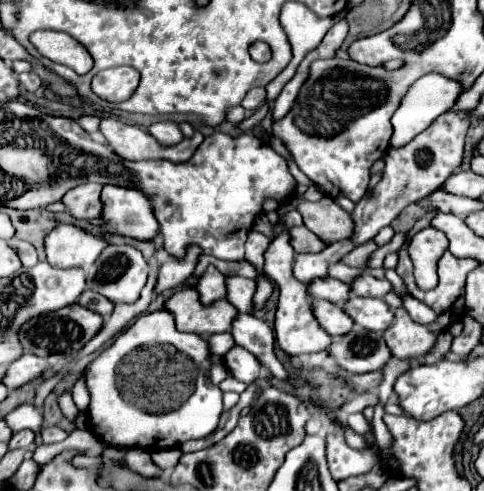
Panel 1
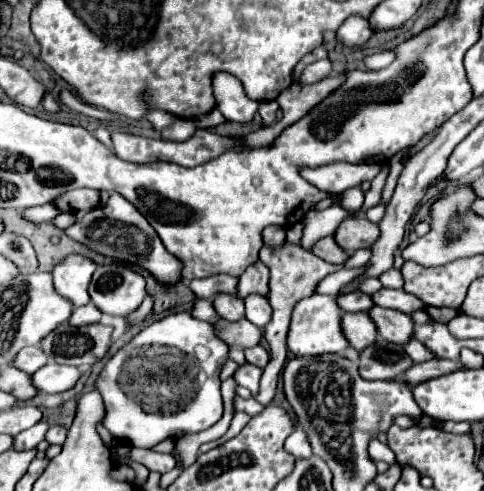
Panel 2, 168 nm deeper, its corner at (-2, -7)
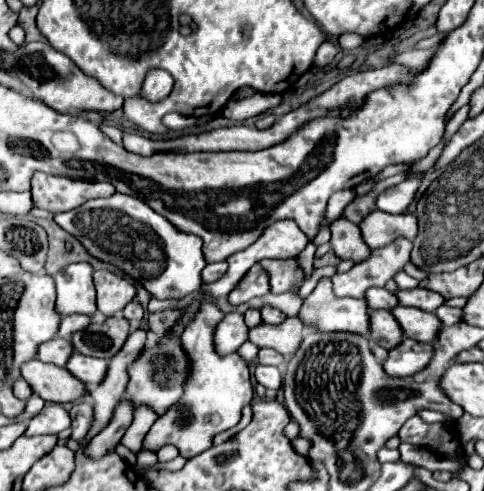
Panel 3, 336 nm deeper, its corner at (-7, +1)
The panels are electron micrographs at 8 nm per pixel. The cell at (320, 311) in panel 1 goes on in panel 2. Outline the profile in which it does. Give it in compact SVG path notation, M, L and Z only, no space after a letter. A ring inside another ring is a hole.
M345 312L341 322L349 344L359 352L367 348L367 344L375 344L377 328L375 328L375 322L365 312L355 312L355 314Z

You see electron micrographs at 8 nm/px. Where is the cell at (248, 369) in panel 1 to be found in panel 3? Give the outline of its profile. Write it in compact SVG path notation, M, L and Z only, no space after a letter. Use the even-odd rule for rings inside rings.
M258 364L256 370L254 370L254 376L264 388L278 390L282 386L282 374L280 374L280 370L276 366L262 366L262 364Z

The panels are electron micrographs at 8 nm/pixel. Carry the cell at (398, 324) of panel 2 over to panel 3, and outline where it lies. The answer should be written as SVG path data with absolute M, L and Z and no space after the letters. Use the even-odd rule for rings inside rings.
M396 306L390 310L396 322L400 324L404 336L420 342L432 342L436 338L436 332L440 330L440 320L436 320L434 314L424 312L420 308L408 308L408 306Z

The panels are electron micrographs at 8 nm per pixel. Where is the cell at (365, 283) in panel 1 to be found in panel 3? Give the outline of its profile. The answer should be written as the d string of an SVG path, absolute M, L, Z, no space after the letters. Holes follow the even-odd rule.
M424 288L396 290L394 294L402 306L420 308L426 312L434 312L440 304L444 304L444 298L440 294L436 294L432 290L424 290Z

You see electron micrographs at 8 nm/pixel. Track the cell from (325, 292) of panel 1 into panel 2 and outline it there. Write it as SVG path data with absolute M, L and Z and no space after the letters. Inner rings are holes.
M351 292L351 294L337 296L337 302L343 312L369 312L375 306L371 304L371 296L363 292Z

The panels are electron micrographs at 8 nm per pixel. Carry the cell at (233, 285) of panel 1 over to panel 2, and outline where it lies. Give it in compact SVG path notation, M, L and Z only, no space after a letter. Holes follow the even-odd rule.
M247 296L245 298L245 308L247 308L247 320L253 322L259 328L265 328L271 320L271 306L269 300L263 296Z

